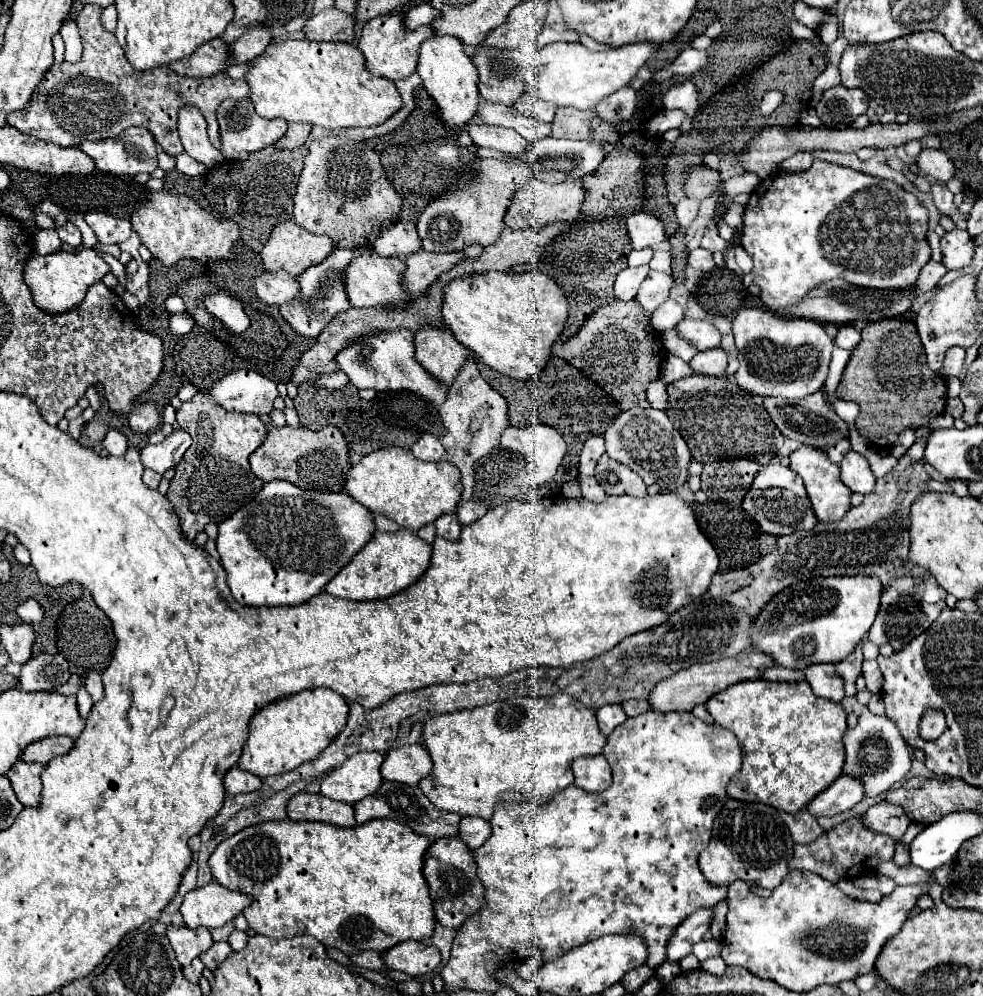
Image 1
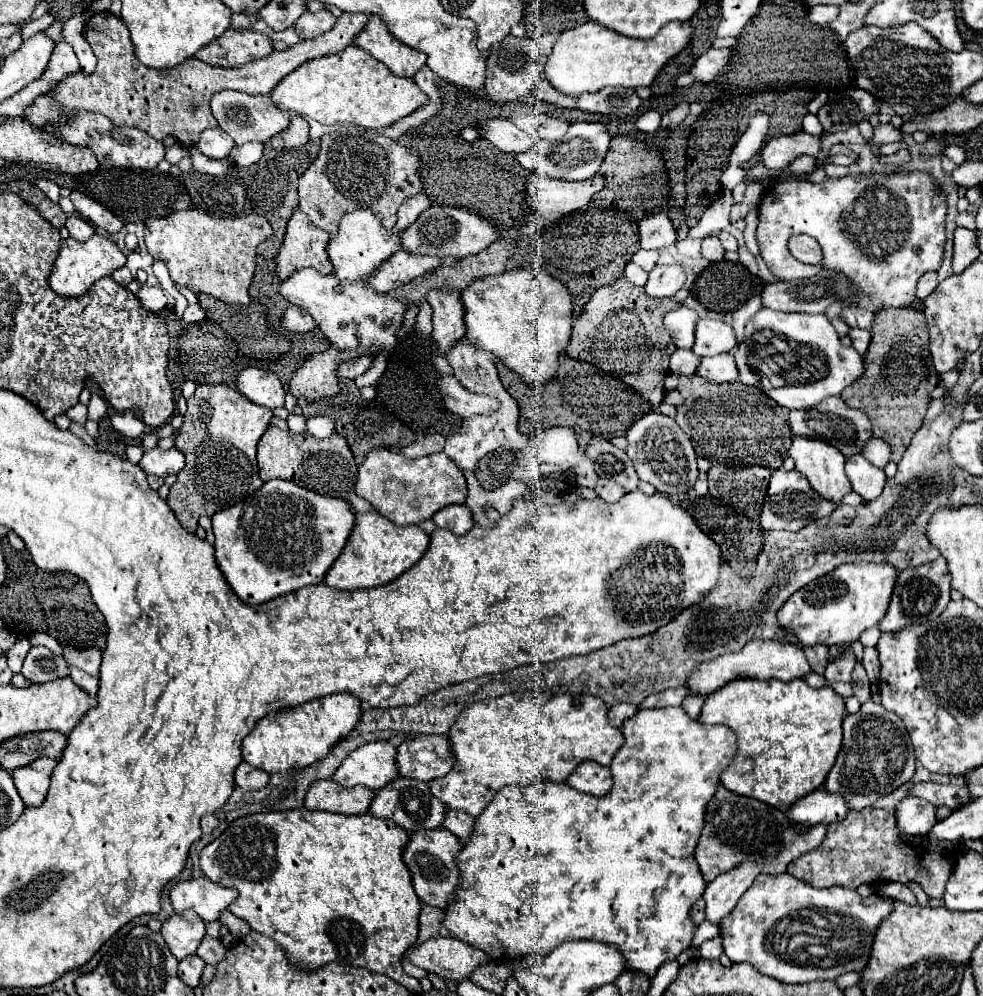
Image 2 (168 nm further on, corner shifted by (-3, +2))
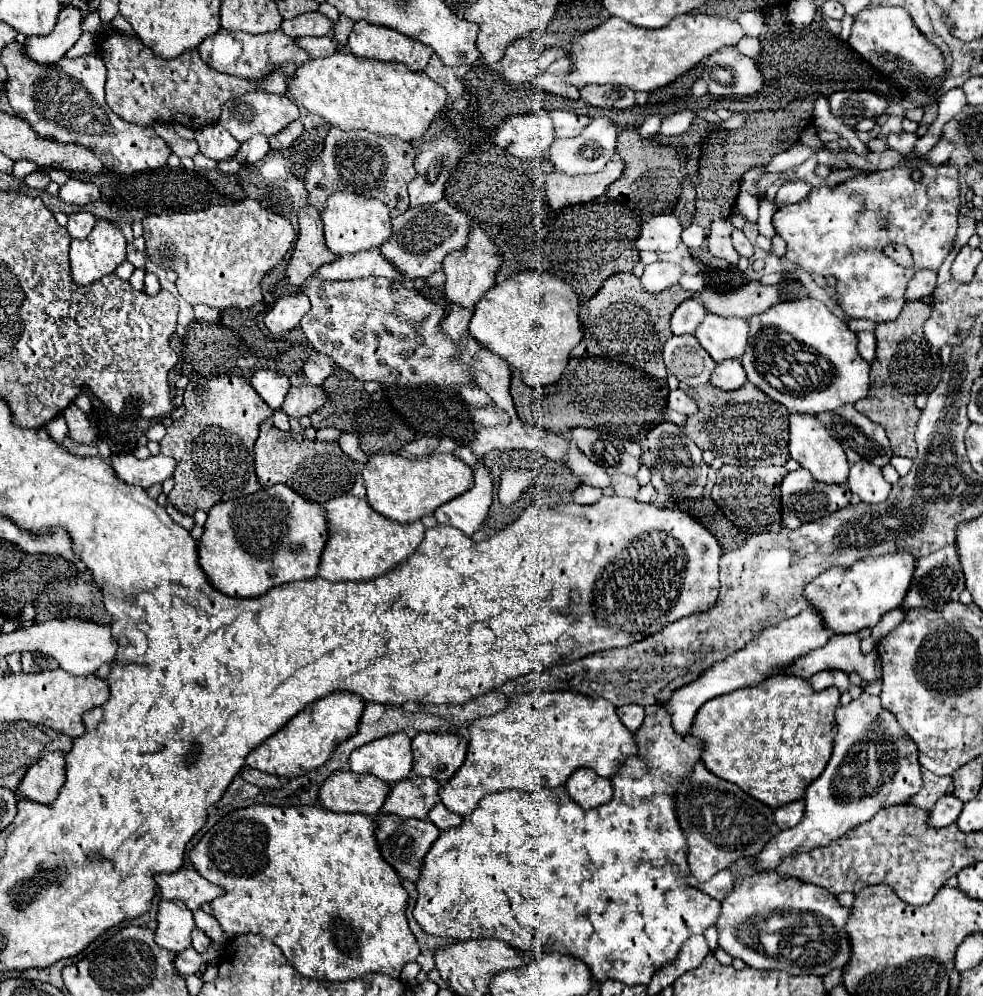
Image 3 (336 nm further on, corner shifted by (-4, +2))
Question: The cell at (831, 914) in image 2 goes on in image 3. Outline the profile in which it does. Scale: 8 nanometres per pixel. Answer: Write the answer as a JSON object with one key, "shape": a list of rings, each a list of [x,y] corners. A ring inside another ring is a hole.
{"shape":[[[754,874],[734,882],[734,890],[722,900],[722,910],[716,922],[720,948],[730,956],[744,960],[748,966],[758,970],[782,970],[788,974],[816,974],[824,976],[834,968],[844,968],[850,960],[850,942],[844,932],[844,924],[848,920],[850,908],[838,904],[836,896],[826,890],[798,882],[796,878],[780,878],[778,874]]]}

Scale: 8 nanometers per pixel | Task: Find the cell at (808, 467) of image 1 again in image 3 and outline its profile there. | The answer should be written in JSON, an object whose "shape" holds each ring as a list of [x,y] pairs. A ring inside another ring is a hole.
{"shape":[[[790,414],[790,452],[800,466],[808,468],[812,472],[812,476],[818,482],[826,482],[826,484],[842,484],[848,478],[848,460],[846,454],[842,450],[842,446],[838,442],[834,442],[834,438],[828,434],[826,426],[822,426],[822,422],[816,416],[810,414]]]}

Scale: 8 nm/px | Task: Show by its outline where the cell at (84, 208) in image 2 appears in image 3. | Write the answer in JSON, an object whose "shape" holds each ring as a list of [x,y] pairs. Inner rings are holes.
{"shape":[[[68,180],[66,184],[60,186],[58,190],[58,198],[66,204],[76,204],[76,206],[84,206],[88,202],[94,202],[100,198],[100,190],[96,184],[86,184],[80,180]]]}

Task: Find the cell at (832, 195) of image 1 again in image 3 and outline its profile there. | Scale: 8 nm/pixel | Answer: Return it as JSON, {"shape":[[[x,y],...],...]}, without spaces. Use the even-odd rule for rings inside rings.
{"shape":[[[920,158],[906,160],[888,170],[876,170],[868,176],[854,176],[844,184],[834,188],[812,188],[810,194],[798,202],[788,204],[776,210],[774,214],[774,228],[776,234],[782,236],[788,244],[786,258],[796,266],[804,268],[810,274],[834,276],[836,278],[836,296],[840,308],[850,318],[866,318],[876,324],[894,320],[902,312],[906,302],[904,292],[914,276],[916,270],[930,268],[938,270],[944,258],[950,254],[954,246],[956,226],[958,226],[958,206],[960,206],[960,180],[958,180],[958,166],[954,164],[928,164]],[[912,170],[922,170],[922,180],[912,180]],[[886,244],[904,244],[910,248],[914,266],[904,268],[898,266],[892,258],[888,258],[882,248]]]}

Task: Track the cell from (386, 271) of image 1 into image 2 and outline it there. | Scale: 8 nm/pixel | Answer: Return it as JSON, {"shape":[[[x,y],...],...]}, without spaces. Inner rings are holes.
{"shape":[[[355,210],[345,214],[339,224],[339,234],[329,242],[329,258],[333,262],[335,276],[347,282],[367,282],[369,274],[381,266],[381,262],[389,260],[401,248],[401,240],[391,230],[385,230],[379,218],[367,210]]]}

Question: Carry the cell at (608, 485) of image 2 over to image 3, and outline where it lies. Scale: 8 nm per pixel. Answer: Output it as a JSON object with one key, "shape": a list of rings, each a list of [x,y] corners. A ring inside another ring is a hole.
{"shape":[[[618,474],[612,476],[612,490],[616,496],[626,496],[626,498],[636,498],[640,484],[634,476],[626,476],[626,474]]]}

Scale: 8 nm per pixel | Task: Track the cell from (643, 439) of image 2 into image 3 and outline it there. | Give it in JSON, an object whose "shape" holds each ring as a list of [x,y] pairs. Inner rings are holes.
{"shape":[[[662,422],[640,440],[642,456],[640,460],[652,472],[652,486],[656,492],[668,494],[672,498],[702,498],[704,486],[708,482],[708,466],[702,462],[702,450],[682,432],[680,426]]]}

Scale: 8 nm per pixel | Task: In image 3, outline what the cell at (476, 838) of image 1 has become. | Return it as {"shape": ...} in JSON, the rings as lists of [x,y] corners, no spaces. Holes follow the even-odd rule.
{"shape":[[[438,802],[438,804],[430,810],[428,820],[430,820],[434,826],[438,826],[440,830],[448,830],[448,828],[454,828],[454,826],[462,824],[462,816],[450,812],[442,802]]]}

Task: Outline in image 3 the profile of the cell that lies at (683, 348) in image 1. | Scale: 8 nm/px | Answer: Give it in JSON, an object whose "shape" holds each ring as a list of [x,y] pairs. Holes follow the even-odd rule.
{"shape":[[[688,298],[672,314],[672,332],[674,334],[694,334],[694,330],[704,320],[704,316],[706,316],[706,308],[694,298]]]}

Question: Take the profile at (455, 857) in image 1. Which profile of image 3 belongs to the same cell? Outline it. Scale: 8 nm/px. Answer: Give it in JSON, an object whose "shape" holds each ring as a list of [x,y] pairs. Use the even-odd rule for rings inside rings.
{"shape":[[[382,814],[376,820],[376,842],[380,846],[380,852],[384,856],[384,860],[398,872],[400,878],[406,878],[410,882],[416,882],[420,876],[420,866],[422,860],[426,856],[426,852],[430,850],[430,846],[434,844],[434,840],[438,838],[440,830],[432,824],[432,822],[424,822],[424,820],[412,820],[412,818],[398,818],[394,814]]]}

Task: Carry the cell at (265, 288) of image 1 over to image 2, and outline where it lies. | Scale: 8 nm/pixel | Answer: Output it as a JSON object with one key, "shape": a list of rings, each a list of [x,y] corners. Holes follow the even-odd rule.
{"shape":[[[303,268],[295,272],[291,278],[283,280],[279,284],[279,294],[291,304],[311,314],[319,324],[319,330],[329,338],[331,346],[337,350],[347,350],[357,346],[379,346],[379,344],[385,346],[387,350],[395,346],[397,342],[395,334],[401,328],[405,316],[405,306],[399,300],[387,294],[379,296],[367,284],[349,284],[333,274],[325,276],[309,268]]]}

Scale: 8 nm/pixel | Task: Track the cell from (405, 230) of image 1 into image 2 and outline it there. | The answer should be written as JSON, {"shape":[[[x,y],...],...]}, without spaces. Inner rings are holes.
{"shape":[[[425,192],[417,194],[417,196],[409,198],[409,200],[405,200],[405,202],[399,206],[397,224],[393,226],[393,232],[395,232],[395,234],[401,234],[403,230],[407,230],[407,228],[419,218],[419,214],[421,214],[425,208],[429,208],[429,206],[431,206],[431,202],[429,202],[429,198],[425,196]]]}

